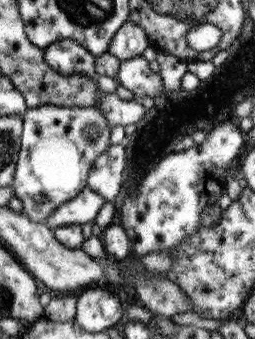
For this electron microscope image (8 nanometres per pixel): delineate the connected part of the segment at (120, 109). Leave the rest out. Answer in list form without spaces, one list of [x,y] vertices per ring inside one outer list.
[[[96,85],[96,91],[98,91],[98,98],[96,98],[96,104],[92,105],[92,107],[102,113],[104,121],[108,123],[110,129],[116,126],[124,127],[136,124],[143,119],[146,108],[140,101],[136,99],[124,101],[124,99],[119,99],[114,93],[99,91],[98,85]]]

